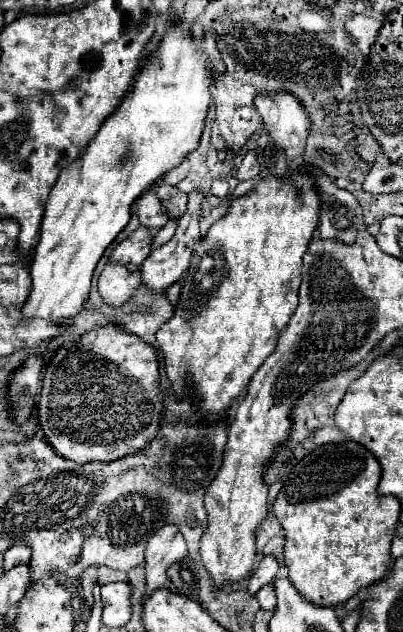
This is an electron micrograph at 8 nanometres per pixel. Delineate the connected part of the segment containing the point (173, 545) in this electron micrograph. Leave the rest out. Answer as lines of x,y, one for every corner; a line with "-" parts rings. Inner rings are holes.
167,524
157,534
153,534
147,542
145,550
145,596
149,596
153,590
167,588
173,590
173,584
167,578
167,568
181,560
187,554
187,544
183,534
177,526

